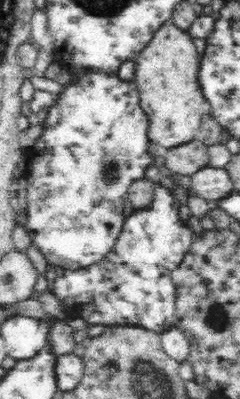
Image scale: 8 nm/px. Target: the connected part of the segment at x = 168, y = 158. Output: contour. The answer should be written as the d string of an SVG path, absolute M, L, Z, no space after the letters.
M193 139L186 144L178 144L172 148L154 146L156 154L164 158L165 166L171 173L190 176L199 168L208 165L209 153L206 145Z

